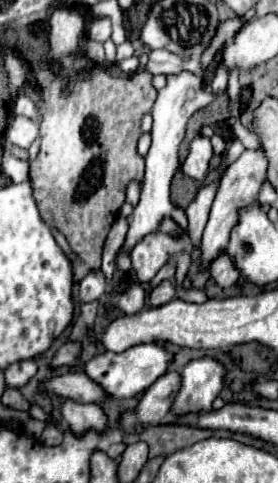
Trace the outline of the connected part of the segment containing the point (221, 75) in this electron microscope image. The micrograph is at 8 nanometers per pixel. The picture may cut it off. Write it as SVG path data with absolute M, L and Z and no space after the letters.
M219 63L217 65L217 69L215 69L215 75L213 75L213 79L211 79L211 87L213 87L213 93L223 93L223 89L227 87L227 77L229 77L229 71L225 69L225 65L223 63Z

